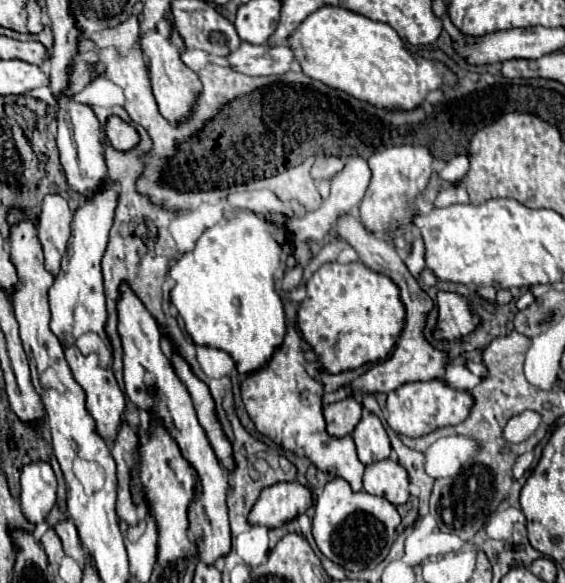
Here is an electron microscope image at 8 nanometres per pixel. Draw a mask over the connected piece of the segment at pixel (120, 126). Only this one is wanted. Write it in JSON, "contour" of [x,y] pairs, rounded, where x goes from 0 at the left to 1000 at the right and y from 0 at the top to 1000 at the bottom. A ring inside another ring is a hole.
{"contour":[[[198,199],[191,206],[188,233],[198,244],[198,250],[209,254],[209,257],[230,257],[234,250],[244,247],[244,226],[234,216],[227,216],[223,209],[216,209],[212,202],[205,202],[205,199]]]}

